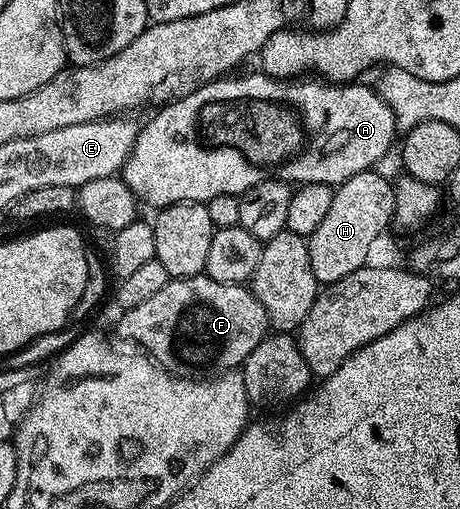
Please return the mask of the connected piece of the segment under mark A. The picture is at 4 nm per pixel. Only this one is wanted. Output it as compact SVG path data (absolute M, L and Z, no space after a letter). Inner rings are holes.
M263 73L256 75L240 75L237 79L233 77L221 77L213 79L211 83L204 84L196 90L183 95L180 99L173 99L172 102L163 104L160 111L145 127L139 128L136 144L128 155L122 168L122 178L135 193L141 204L149 203L152 209L169 207L175 203L203 203L223 195L241 196L249 191L254 185L258 185L267 179L281 179L284 183L299 185L301 183L331 183L339 185L345 183L350 177L354 177L363 171L371 171L377 166L376 162L387 153L392 147L392 142L398 139L394 113L386 101L371 86L363 87L363 82L353 81L350 83L330 83L327 81L315 81L316 83L296 83L287 79L271 79Z

